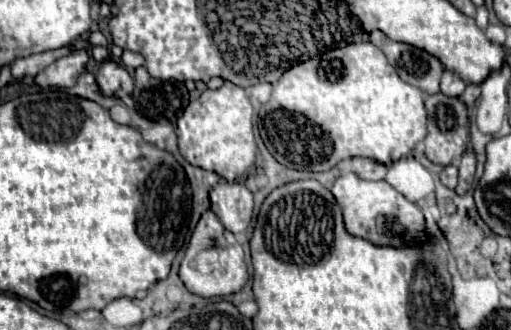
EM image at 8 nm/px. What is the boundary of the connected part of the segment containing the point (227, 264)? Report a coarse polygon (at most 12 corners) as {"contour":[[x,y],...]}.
{"contour":[[206,211],[186,247],[190,293],[224,297],[248,279],[242,245]]}

